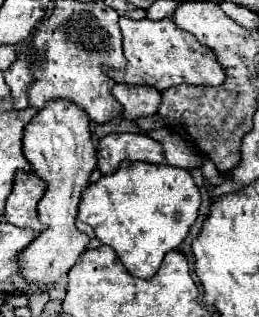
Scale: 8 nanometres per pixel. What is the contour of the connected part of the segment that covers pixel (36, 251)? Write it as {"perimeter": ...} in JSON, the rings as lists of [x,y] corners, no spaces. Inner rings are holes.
{"perimeter":[[[52,99],[24,127],[22,151],[34,173],[38,173],[46,183],[46,191],[38,203],[38,215],[40,221],[48,223],[48,229],[20,253],[20,271],[26,279],[40,283],[40,289],[50,289],[64,273],[70,271],[88,245],[88,235],[76,229],[80,195],[88,187],[90,173],[96,169],[96,147],[88,115],[68,99]]]}

